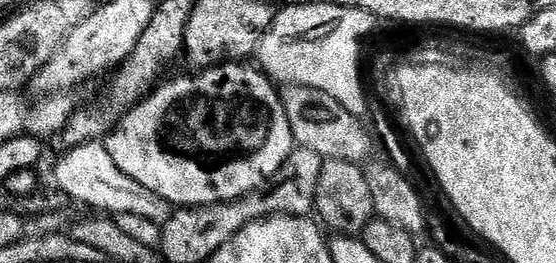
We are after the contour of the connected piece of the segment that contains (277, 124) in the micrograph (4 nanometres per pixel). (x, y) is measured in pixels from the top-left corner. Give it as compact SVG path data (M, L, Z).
M228 62L200 71L195 76L183 76L180 80L171 80L168 84L160 83L150 94L143 97L138 104L134 105L122 117L123 124L119 124L115 128L115 133L105 140L109 154L113 158L113 162L117 162L117 166L125 174L129 174L129 178L133 178L133 182L141 182L141 186L145 186L145 190L153 190L153 194L157 194L161 198L165 198L172 206L182 206L184 208L200 208L206 204L230 204L231 201L247 196L251 192L262 189L279 171L280 161L284 159L283 144L279 139L289 132L289 125L285 119L285 109L280 93L275 93L272 77L264 74L258 67L250 68L247 62Z

